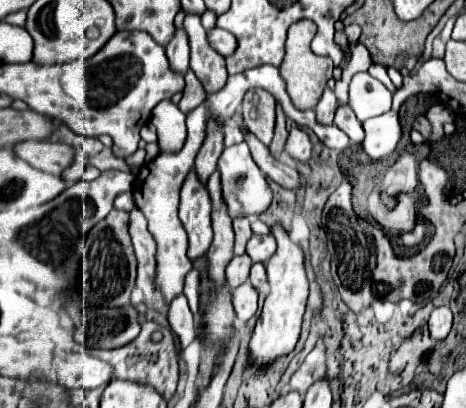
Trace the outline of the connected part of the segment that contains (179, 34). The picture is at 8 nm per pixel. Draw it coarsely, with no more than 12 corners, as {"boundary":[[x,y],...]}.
{"boundary":[[181,27],[165,47],[171,69],[187,73],[189,41]]}

